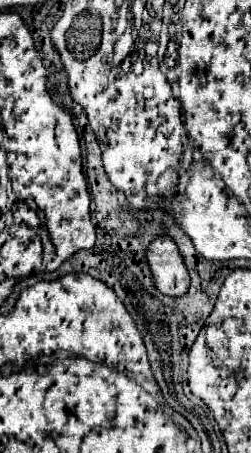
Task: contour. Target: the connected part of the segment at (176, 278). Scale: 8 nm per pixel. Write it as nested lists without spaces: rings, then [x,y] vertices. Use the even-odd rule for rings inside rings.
[[[158,237],[146,251],[146,259],[154,275],[154,285],[160,293],[180,297],[188,291],[190,275],[176,243],[170,237]]]

